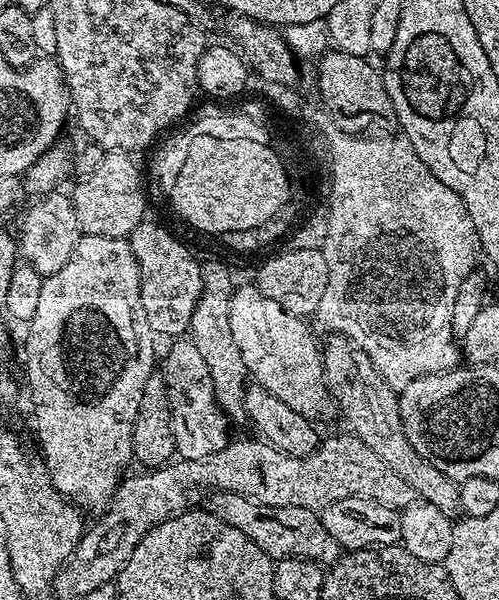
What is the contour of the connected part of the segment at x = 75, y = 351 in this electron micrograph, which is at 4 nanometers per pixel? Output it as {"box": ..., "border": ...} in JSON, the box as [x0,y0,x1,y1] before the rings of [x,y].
{"box":[24,235,158,510],"border":[[[84,235],[74,247],[66,267],[62,271],[44,278],[42,292],[38,298],[38,307],[34,310],[31,321],[27,322],[28,338],[24,341],[24,373],[28,376],[28,393],[32,396],[32,417],[36,420],[36,437],[40,440],[38,452],[44,459],[48,469],[48,478],[63,497],[67,497],[73,505],[81,510],[99,510],[112,500],[112,493],[125,476],[128,461],[133,460],[132,436],[134,435],[134,415],[138,415],[138,399],[142,395],[142,387],[146,379],[154,372],[158,353],[152,350],[154,334],[150,323],[146,323],[146,311],[142,311],[142,295],[140,294],[140,272],[134,259],[134,251],[130,243],[123,237],[107,237],[106,235]]]}

